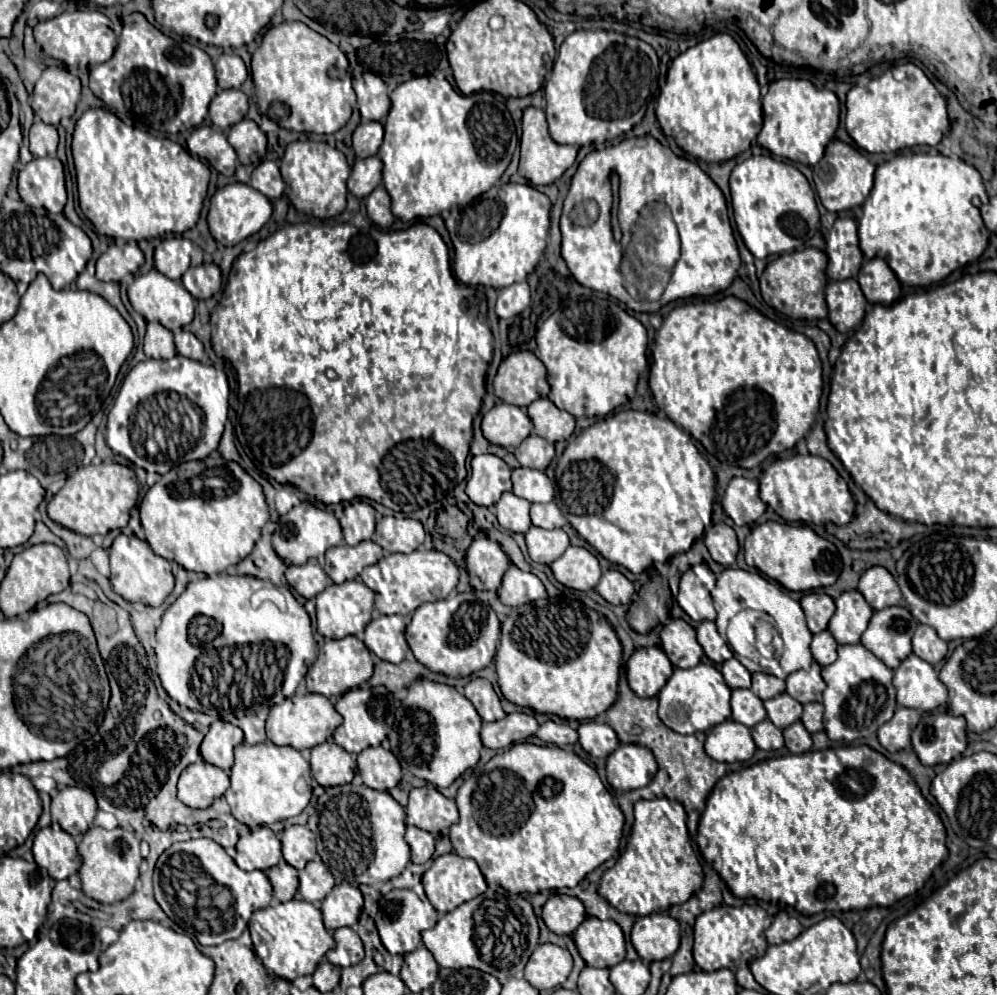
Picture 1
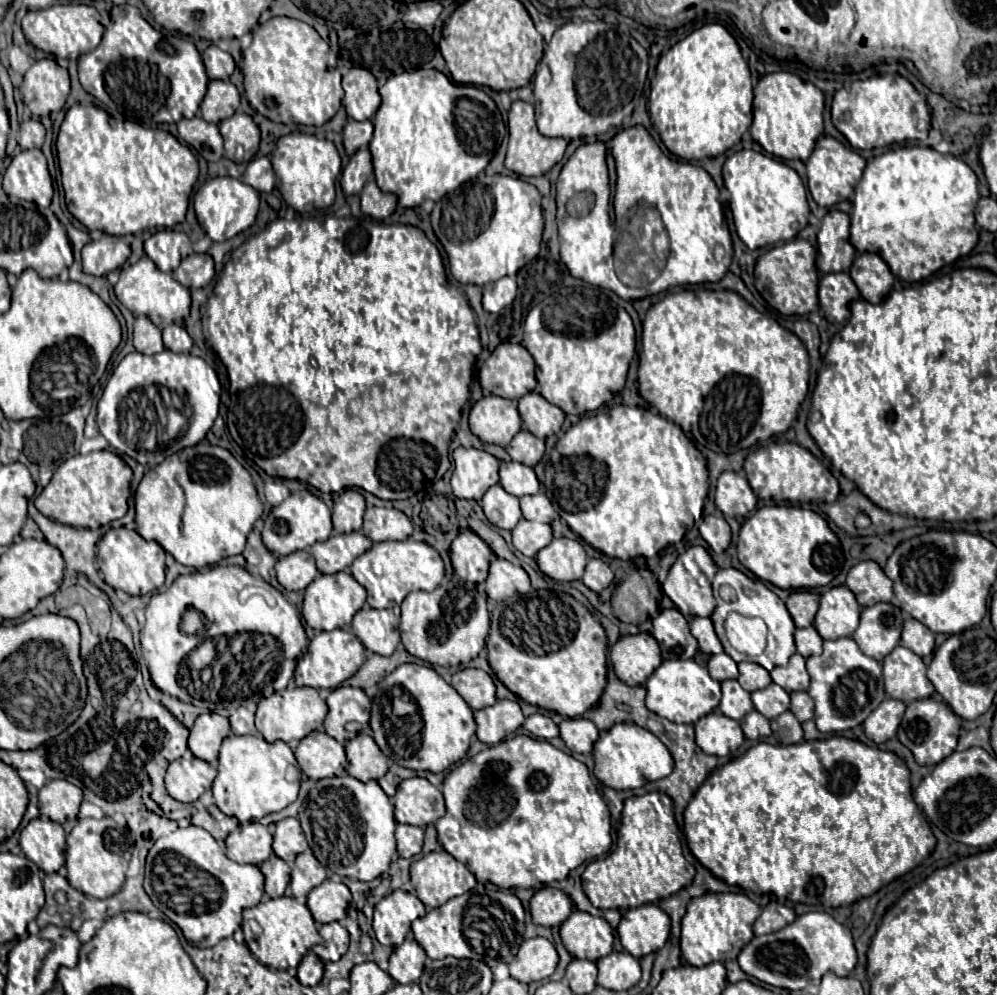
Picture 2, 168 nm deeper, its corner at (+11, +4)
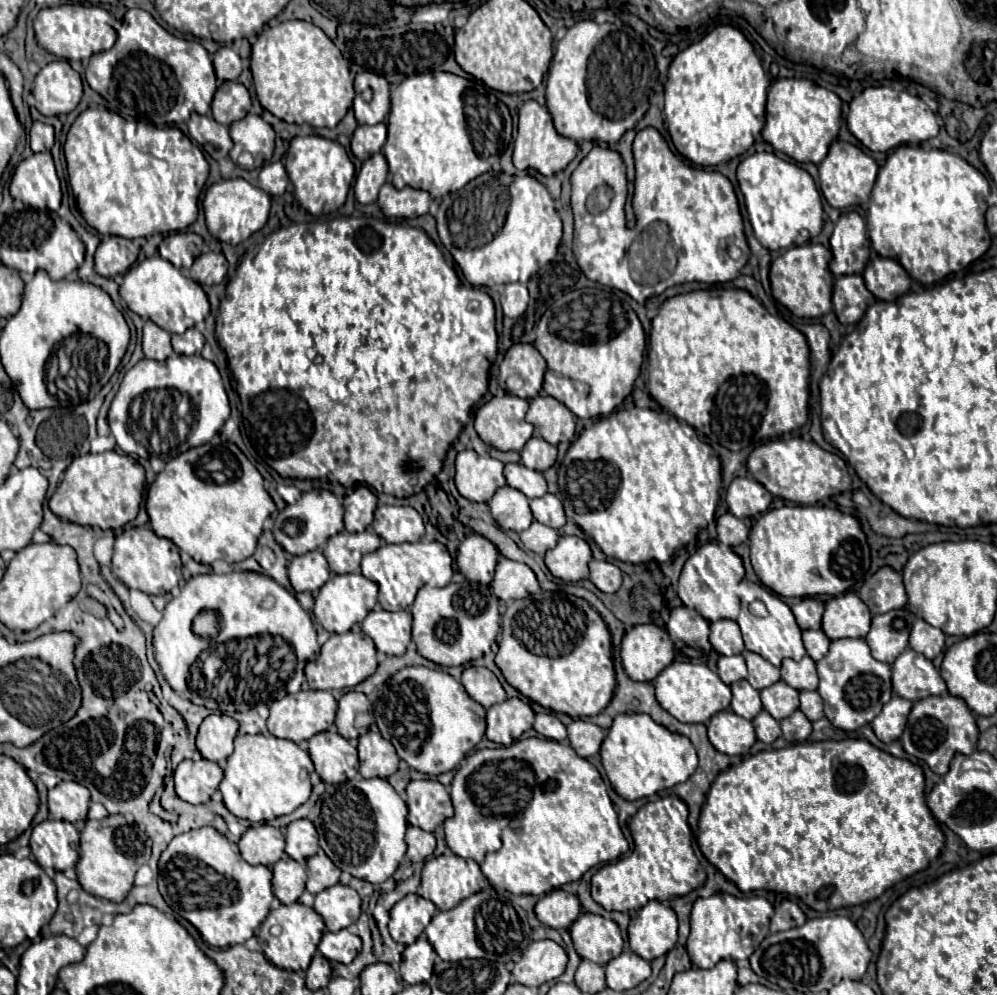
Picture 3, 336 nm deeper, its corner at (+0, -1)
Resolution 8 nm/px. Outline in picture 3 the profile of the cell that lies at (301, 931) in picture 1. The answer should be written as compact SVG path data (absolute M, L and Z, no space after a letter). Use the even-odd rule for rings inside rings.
M291 903L291 905L279 905L277 909L273 909L255 935L259 940L263 953L265 953L265 957L273 965L277 965L281 969L299 971L299 969L307 969L309 967L311 957L317 951L317 945L321 941L323 931L325 931L325 923L323 923L321 915L315 913L315 909L305 907L301 903ZM271 923L279 923L279 925L271 926ZM282 929L283 933L281 933ZM273 935L279 935L279 937L273 937Z

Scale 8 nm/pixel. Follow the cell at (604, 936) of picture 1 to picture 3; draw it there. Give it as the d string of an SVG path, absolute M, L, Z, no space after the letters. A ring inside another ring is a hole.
M581 913L569 929L575 951L593 963L605 965L621 953L623 937L619 925L595 913Z

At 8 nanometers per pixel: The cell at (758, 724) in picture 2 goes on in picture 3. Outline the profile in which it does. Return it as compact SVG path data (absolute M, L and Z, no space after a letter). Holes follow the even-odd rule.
M765 709L753 719L753 727L757 733L757 739L763 743L773 743L779 735L781 735L781 727L779 721L773 719Z

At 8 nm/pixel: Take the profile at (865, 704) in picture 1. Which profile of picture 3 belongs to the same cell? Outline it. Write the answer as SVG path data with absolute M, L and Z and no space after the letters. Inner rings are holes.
M835 639L831 641L829 653L817 661L819 673L819 695L825 701L827 719L843 731L855 731L865 723L871 723L879 715L883 703L891 699L891 667L873 659L865 639Z

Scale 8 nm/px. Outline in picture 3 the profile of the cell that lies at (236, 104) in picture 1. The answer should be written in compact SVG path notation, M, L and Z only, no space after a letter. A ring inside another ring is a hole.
M223 81L217 87L217 93L211 103L211 115L217 123L231 125L233 121L243 119L251 109L249 91L235 81Z

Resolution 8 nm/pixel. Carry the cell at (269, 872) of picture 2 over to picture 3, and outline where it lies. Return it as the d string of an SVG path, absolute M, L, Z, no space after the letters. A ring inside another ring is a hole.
M283 855L275 865L273 865L273 895L289 905L299 899L299 895L305 891L305 881L307 873L305 867L293 861L289 855Z

